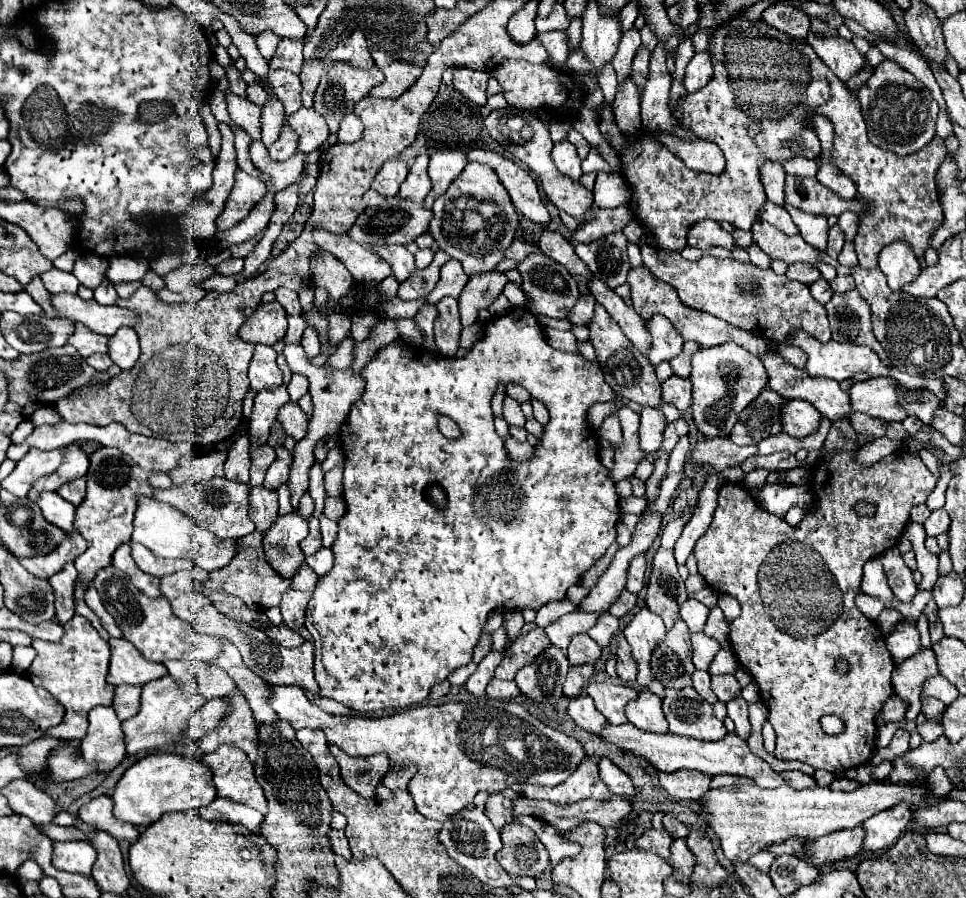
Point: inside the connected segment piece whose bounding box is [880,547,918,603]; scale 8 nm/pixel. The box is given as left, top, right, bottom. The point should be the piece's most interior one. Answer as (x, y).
(900, 580)

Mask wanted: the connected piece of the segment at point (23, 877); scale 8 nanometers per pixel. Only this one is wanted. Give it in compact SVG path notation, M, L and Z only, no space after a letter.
M24 861L18 869L16 869L16 877L20 879L20 881L38 881L40 877L42 877L44 873L38 869L38 865L36 865L36 861Z

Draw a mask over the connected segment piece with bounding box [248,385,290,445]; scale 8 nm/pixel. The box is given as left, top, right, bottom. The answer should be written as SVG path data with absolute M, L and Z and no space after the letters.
M284 385L276 389L270 387L270 389L258 391L258 395L254 397L254 409L252 409L250 423L248 423L248 437L252 445L266 443L270 427L276 421L278 409L286 405L288 401L290 401L290 395Z

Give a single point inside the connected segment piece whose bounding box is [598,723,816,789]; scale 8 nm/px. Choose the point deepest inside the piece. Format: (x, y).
(730, 756)

